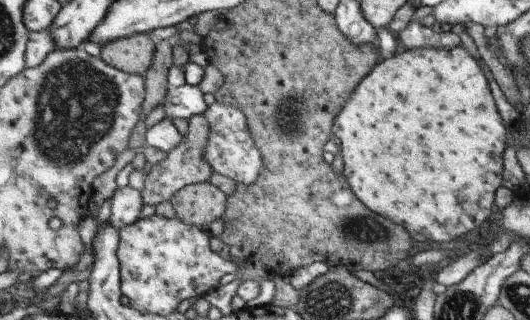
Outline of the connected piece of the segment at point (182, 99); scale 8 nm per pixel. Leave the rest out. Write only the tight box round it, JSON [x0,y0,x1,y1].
[164,83,209,121]

